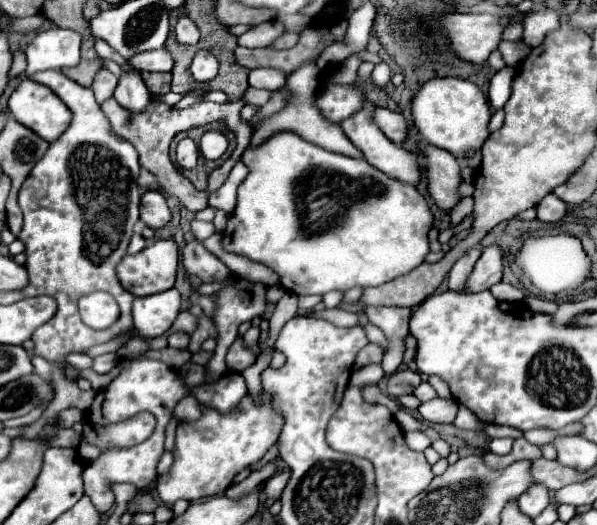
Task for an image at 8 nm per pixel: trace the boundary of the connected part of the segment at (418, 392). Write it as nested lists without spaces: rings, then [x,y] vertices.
[[[420,382],[420,386],[412,392],[420,402],[426,402],[426,400],[430,400],[430,398],[436,398],[436,392],[434,392],[434,388],[428,384],[428,382]]]

